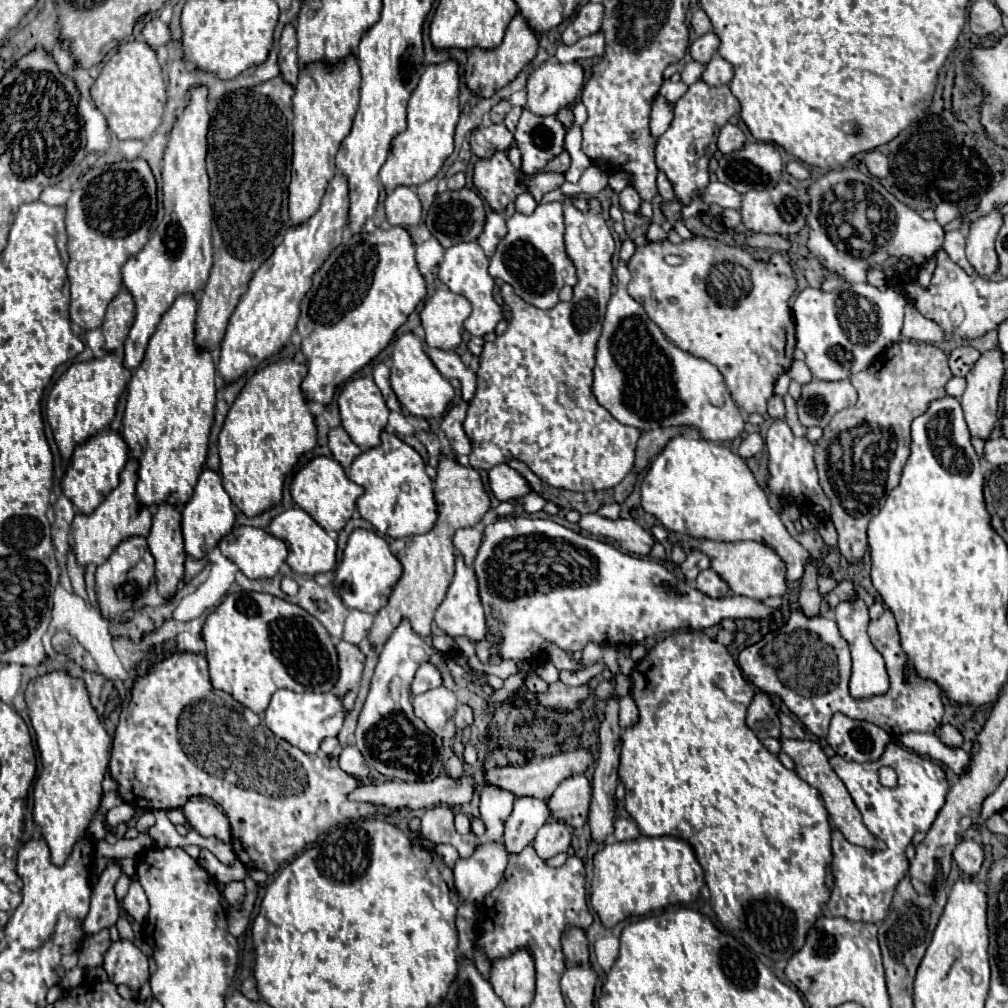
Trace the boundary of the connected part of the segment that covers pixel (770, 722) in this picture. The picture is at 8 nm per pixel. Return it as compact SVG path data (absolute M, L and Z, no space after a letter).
M761 692L753 698L749 710L747 710L747 726L757 734L759 740L765 738L781 738L781 726L779 716L773 706L773 700L769 694Z

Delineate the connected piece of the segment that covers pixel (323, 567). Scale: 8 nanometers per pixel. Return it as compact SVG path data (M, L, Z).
M301 508L285 510L283 514L275 516L271 526L271 534L279 540L283 540L289 546L287 564L293 568L293 572L303 576L315 576L319 572L331 572L337 564L337 542Z

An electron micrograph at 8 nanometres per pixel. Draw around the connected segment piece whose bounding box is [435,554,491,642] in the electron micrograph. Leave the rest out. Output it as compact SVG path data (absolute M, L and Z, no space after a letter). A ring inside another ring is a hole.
M461 554L455 556L455 578L453 578L449 590L447 590L445 600L441 602L441 606L435 612L435 624L443 632L447 632L447 636L451 636L451 638L465 636L471 642L487 640L489 634L491 634L491 630L485 624L485 612L483 612L483 604L481 604L481 598L479 598L479 582L477 582L475 570L465 564Z

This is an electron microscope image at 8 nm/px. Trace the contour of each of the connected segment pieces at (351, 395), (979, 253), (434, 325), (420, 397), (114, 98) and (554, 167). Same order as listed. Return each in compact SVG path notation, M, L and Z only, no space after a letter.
M357 378L357 380L349 380L339 396L339 412L341 412L341 420L343 420L343 428L349 432L351 440L361 448L361 450L369 450L381 444L381 432L387 426L387 418L389 418L389 408L385 404L383 394L379 392L377 384L371 378Z
M995 206L987 216L969 224L967 236L967 260L973 264L979 276L991 278L997 270L995 236L1003 224L1001 206Z
M439 288L421 310L427 346L441 350L457 348L461 344L463 322L471 310L471 302L465 296L459 296L449 288Z
M413 332L403 334L393 344L391 360L393 360L391 386L397 394L403 410L407 410L411 416L419 416L419 418L439 418L447 410L449 402L453 400L455 390L449 384L449 380L439 374L439 370L435 368L435 364L427 356L423 342Z
M133 40L123 42L117 54L103 66L99 78L91 88L91 98L95 106L103 112L111 132L119 140L141 140L149 138L163 120L163 108L167 100L165 90L165 78L157 62L155 50L143 40Z
M563 152L561 156L557 156L557 158L553 158L547 166L545 166L545 170L547 172L565 172L569 168L569 154L567 152Z

